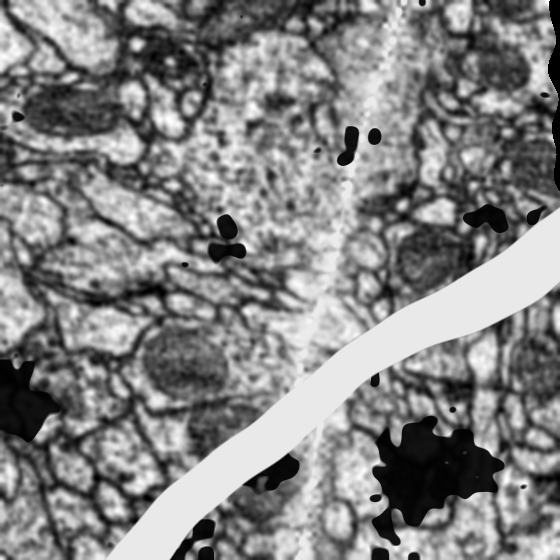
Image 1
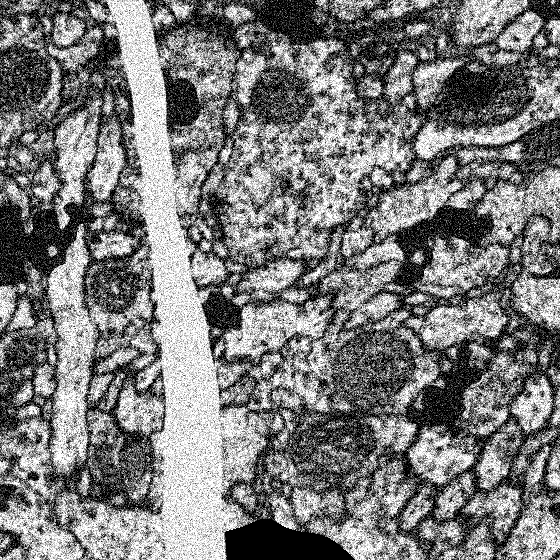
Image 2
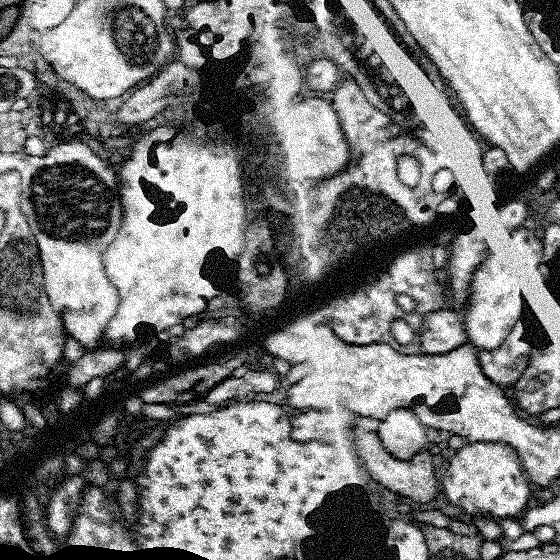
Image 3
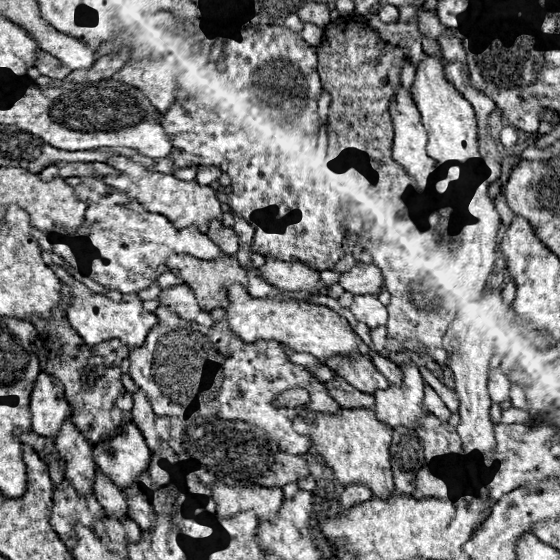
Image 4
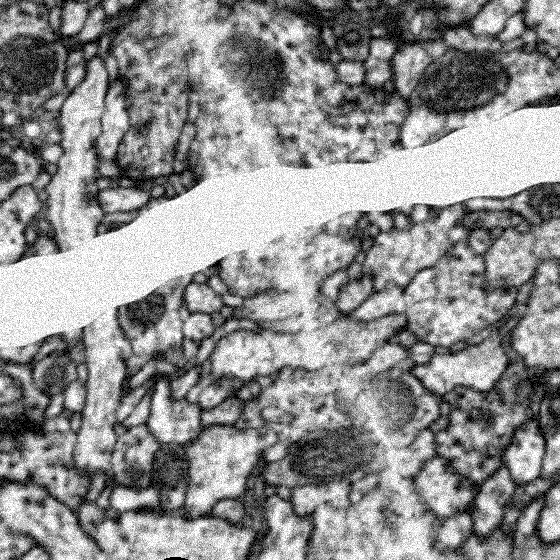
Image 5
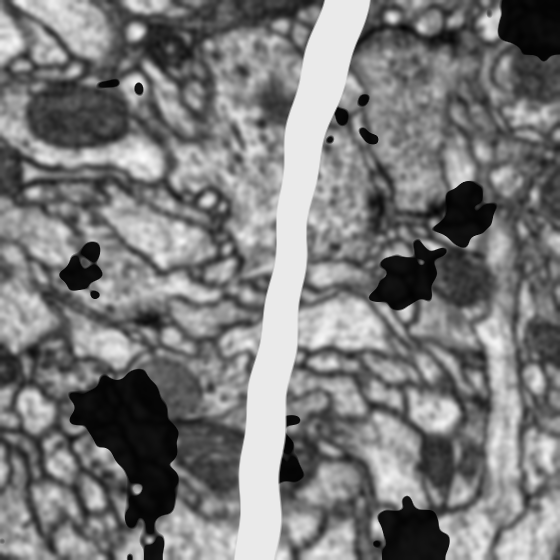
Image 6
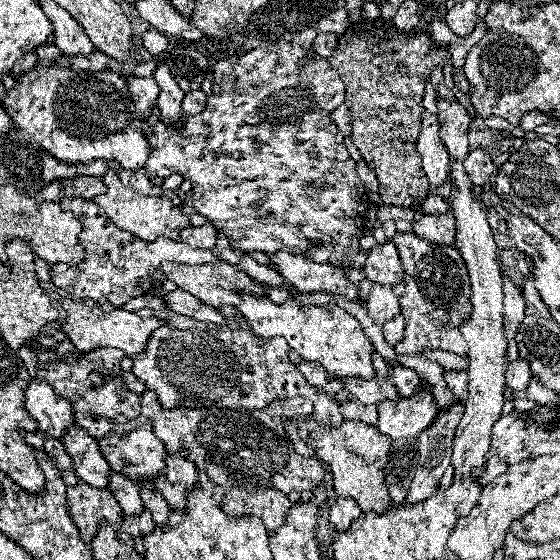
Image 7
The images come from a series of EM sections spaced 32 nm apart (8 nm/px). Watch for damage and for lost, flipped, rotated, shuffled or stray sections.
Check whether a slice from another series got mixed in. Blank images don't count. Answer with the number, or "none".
3

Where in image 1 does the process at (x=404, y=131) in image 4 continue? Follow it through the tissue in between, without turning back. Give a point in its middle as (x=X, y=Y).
(x=435, y=151)

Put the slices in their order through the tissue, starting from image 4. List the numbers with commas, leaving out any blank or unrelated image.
4, 5, 2, 7, 6, 1

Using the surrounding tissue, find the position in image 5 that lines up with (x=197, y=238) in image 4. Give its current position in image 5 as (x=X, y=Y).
(x=384, y=297)

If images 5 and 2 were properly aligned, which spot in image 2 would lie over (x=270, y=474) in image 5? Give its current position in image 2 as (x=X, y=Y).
(x=277, y=464)

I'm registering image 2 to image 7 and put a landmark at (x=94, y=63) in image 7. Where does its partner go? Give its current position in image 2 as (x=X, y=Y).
(x=489, y=59)

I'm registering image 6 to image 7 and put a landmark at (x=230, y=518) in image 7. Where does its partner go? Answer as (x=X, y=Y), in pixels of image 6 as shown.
(x=203, y=514)

